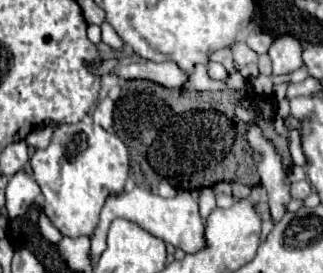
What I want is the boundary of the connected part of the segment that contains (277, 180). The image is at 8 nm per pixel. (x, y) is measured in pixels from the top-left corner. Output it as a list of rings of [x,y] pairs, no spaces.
[[[238,107],[236,115],[240,119],[244,119],[250,125],[248,131],[248,141],[252,145],[254,151],[260,151],[262,161],[258,163],[258,173],[262,177],[262,185],[268,191],[268,207],[270,207],[270,215],[272,221],[278,223],[284,215],[284,207],[290,201],[290,181],[288,175],[280,163],[280,155],[274,151],[274,145],[270,141],[266,141],[262,137],[262,131],[252,123],[252,113],[248,113],[246,109]]]

